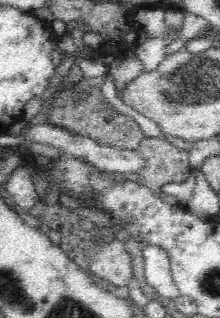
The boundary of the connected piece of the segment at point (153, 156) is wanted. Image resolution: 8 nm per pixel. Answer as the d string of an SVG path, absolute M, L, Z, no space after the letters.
M145 138L138 149L151 163L151 167L142 174L146 181L144 185L165 202L180 205L176 197L165 189L170 183L187 181L191 173L188 151L183 151L170 141L155 138Z

